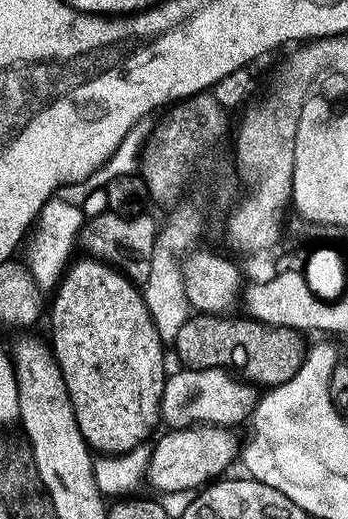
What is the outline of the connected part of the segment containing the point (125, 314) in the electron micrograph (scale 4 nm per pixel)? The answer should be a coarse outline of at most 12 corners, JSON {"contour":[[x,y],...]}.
{"contour":[[76,260],[49,344],[83,440],[161,421],[165,343],[140,286]]}

